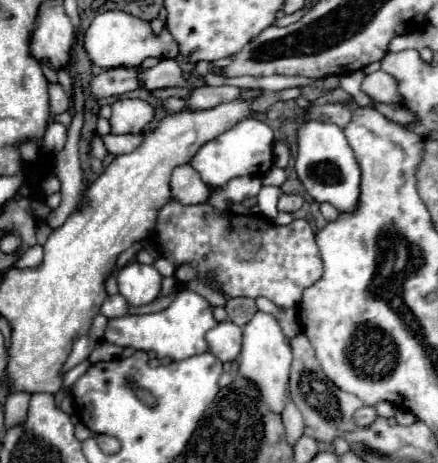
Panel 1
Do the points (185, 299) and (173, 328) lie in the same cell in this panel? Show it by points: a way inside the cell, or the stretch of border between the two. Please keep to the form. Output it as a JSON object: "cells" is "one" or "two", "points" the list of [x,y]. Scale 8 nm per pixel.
{"cells":"one","points":[[184,316]]}

